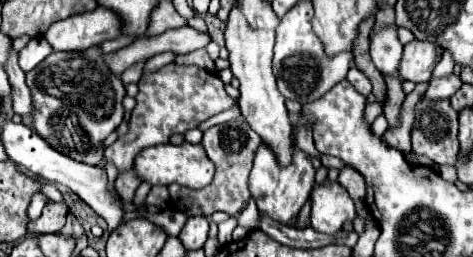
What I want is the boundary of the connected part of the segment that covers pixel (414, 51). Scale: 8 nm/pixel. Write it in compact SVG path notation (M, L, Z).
M413 40L405 44L403 60L399 66L399 72L405 80L411 80L415 84L419 82L429 82L435 64L441 58L441 48L431 44L431 42L421 42Z

